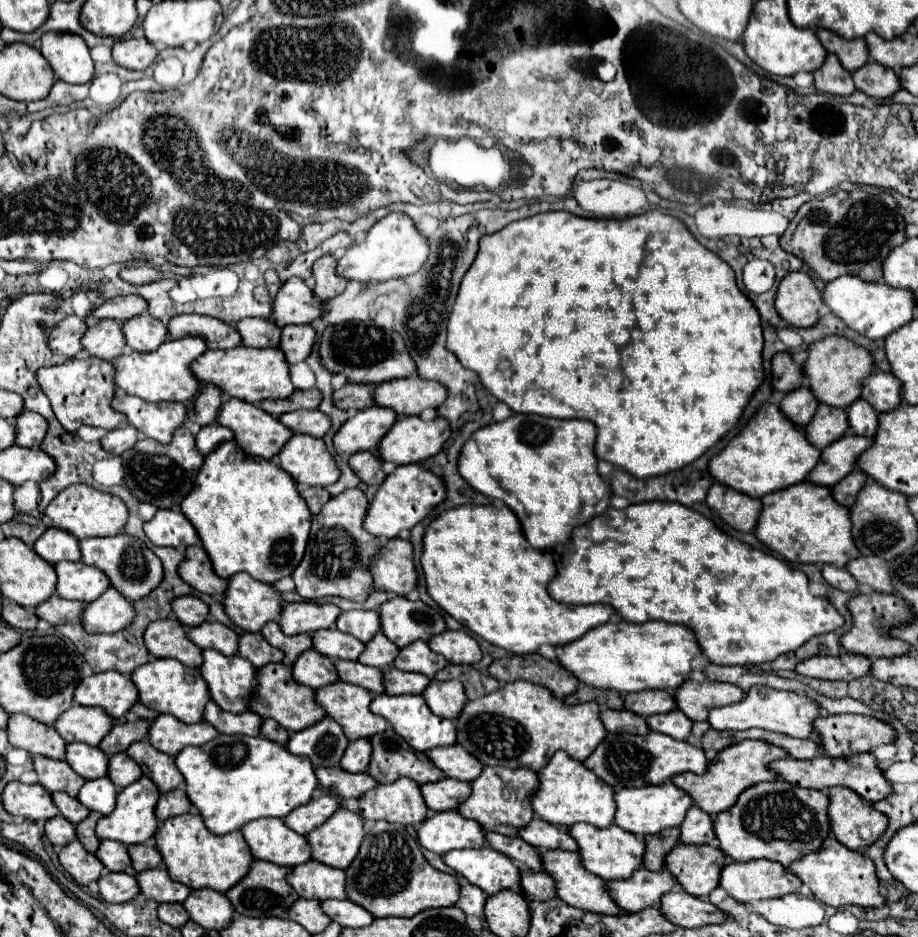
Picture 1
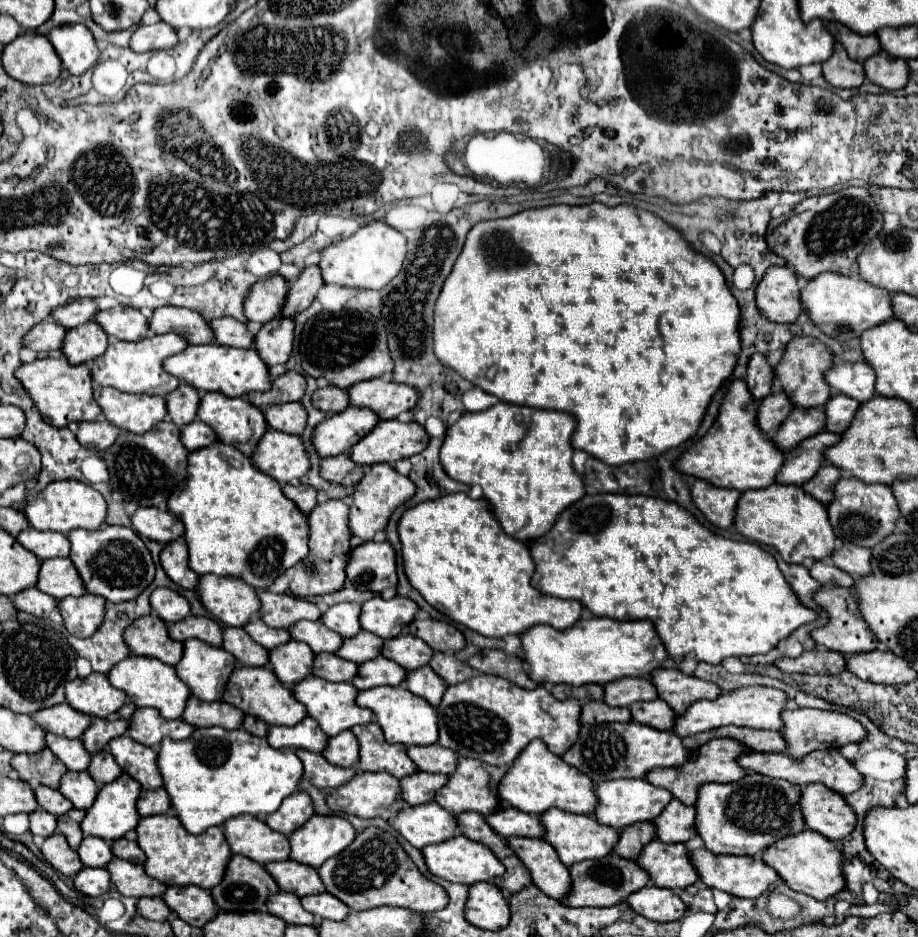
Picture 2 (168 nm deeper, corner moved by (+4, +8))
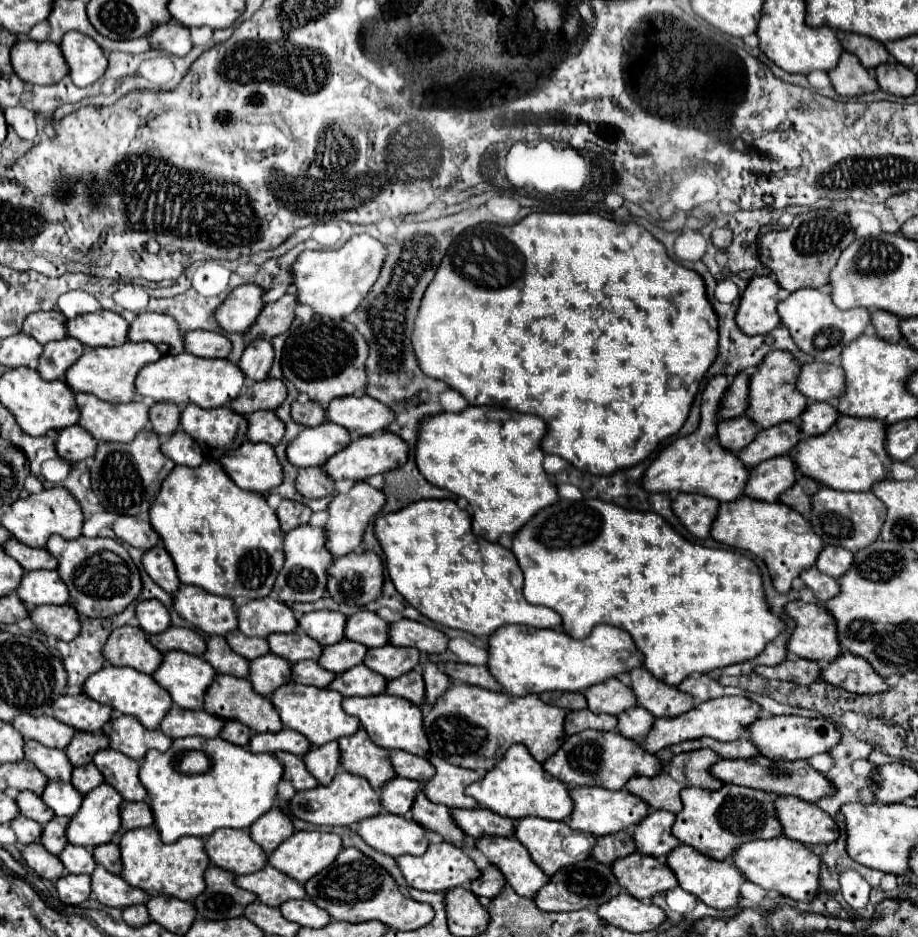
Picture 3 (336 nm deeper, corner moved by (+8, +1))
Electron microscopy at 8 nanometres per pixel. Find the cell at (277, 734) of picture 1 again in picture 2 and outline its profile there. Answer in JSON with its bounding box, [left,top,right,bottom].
[243,716,267,738]

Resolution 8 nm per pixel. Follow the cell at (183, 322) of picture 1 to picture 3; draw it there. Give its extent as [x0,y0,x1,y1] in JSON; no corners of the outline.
[131,313,185,355]

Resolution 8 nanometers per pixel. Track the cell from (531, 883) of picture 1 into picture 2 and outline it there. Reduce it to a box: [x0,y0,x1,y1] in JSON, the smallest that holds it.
[493,856,531,894]

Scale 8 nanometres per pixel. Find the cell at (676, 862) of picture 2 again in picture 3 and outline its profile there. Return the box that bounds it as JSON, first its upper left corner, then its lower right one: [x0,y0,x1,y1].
[611,853,677,899]

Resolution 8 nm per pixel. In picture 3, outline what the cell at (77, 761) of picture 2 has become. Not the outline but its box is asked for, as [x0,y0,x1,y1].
[25,741,73,781]

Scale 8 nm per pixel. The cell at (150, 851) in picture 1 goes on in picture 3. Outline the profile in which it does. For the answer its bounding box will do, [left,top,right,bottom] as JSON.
[93,843,123,873]

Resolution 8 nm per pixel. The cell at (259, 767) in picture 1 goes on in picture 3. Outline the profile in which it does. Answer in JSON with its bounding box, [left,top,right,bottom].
[139,737,283,843]

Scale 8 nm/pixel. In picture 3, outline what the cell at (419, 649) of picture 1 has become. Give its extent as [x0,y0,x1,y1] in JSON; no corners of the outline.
[365,645,419,679]

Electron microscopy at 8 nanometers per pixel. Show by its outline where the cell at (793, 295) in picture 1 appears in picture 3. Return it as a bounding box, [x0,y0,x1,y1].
[737,277,781,335]

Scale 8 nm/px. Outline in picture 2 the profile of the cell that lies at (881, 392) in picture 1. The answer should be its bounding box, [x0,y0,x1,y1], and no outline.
[825,362,875,402]

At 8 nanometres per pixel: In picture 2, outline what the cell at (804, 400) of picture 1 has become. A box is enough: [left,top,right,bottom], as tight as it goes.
[757,392,793,436]

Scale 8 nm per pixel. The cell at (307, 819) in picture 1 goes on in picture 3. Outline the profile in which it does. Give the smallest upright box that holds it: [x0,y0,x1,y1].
[249,807,295,853]

